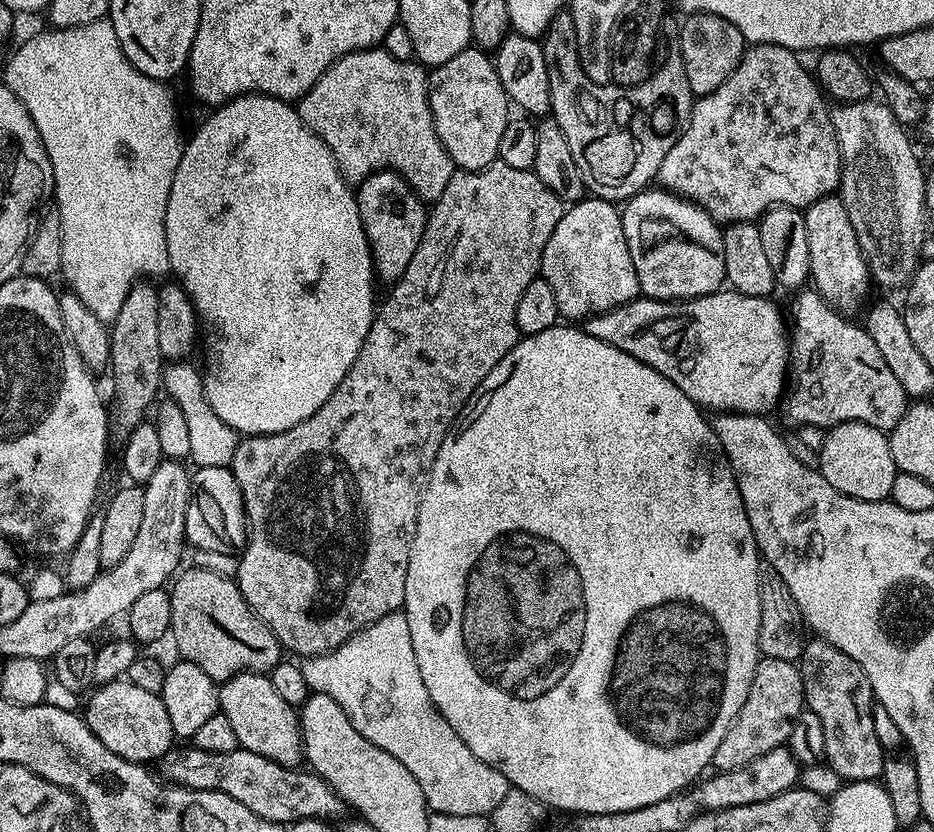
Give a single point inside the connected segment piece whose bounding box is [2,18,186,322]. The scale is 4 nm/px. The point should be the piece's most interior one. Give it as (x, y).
(111, 134)

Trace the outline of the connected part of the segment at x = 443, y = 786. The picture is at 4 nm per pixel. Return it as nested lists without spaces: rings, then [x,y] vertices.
[[[403,611],[391,612],[373,624],[359,628],[332,651],[311,657],[303,665],[302,671],[304,681],[312,692],[324,692],[334,698],[352,725],[371,744],[377,744],[398,758],[398,762],[402,762],[406,770],[418,778],[418,786],[422,786],[422,794],[433,813],[445,816],[484,816],[491,814],[505,798],[510,789],[507,778],[492,764],[482,762],[482,758],[478,758],[478,754],[474,754],[474,750],[462,742],[447,718],[432,703],[426,682],[422,682],[422,670],[418,670],[418,658],[414,658],[414,642],[410,642],[410,626]]]

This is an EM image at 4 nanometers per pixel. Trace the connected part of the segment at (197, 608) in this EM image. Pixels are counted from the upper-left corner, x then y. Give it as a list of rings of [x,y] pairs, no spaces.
[[[200,568],[197,572],[190,570],[181,571],[175,577],[170,588],[172,598],[172,626],[171,639],[176,639],[176,648],[183,659],[194,662],[210,674],[210,678],[217,682],[228,680],[239,672],[267,673],[269,669],[280,663],[282,649],[280,639],[269,633],[267,627],[262,626],[259,619],[254,618],[254,613],[244,601],[244,595],[235,579],[223,576],[220,572],[211,572],[208,568]]]

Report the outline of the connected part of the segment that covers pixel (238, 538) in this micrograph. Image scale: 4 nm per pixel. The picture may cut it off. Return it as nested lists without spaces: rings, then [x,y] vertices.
[[[205,464],[191,473],[192,493],[186,510],[184,538],[189,545],[204,552],[232,552],[248,543],[248,515],[244,512],[244,495],[231,467]]]

